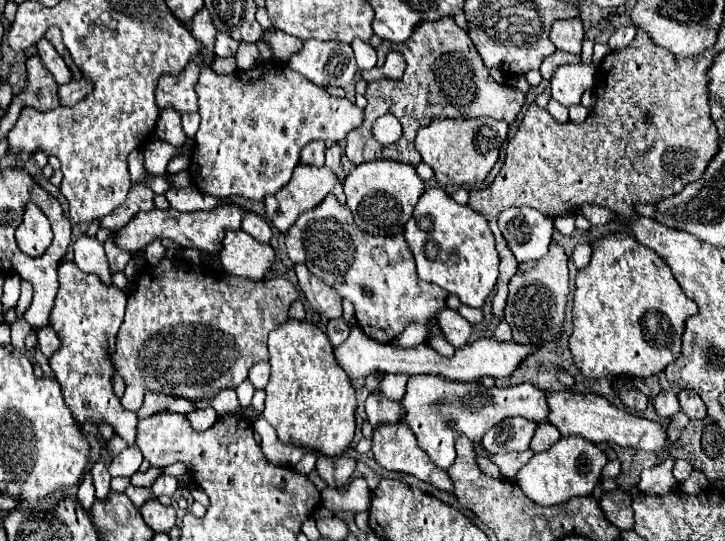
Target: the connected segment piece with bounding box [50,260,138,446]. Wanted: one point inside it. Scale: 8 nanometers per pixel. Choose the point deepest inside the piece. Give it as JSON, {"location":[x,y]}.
{"location":[86,316]}

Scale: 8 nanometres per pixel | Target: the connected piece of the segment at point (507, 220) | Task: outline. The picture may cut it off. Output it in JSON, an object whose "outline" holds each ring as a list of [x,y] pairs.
{"outline":[[[506,208],[498,226],[518,262],[538,260],[548,252],[554,234],[554,220],[532,208]]]}

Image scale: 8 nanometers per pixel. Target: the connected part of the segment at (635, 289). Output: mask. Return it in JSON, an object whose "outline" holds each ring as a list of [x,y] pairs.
{"outline":[[[612,234],[592,242],[592,260],[576,276],[576,292],[572,306],[572,336],[568,338],[576,368],[586,378],[648,378],[664,372],[664,368],[682,354],[682,332],[690,316],[698,312],[692,302],[674,282],[672,272],[660,262],[660,256],[646,246],[640,246],[628,234]]]}

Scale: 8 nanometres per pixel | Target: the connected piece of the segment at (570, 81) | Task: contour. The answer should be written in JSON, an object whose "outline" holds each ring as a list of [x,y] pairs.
{"outline":[[[562,64],[556,68],[550,80],[552,98],[564,106],[580,104],[586,88],[594,86],[596,68],[590,64]]]}

